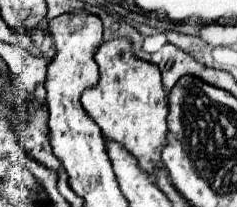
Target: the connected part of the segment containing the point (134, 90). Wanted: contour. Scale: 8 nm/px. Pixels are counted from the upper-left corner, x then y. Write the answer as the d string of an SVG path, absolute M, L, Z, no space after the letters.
M129 37L103 43L95 51L95 61L99 65L99 85L83 91L83 109L95 119L105 137L115 139L129 149L137 157L139 165L153 175L155 167L163 167L161 147L167 133L167 91L163 89L159 69L135 57Z

